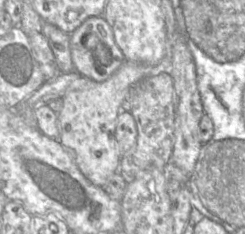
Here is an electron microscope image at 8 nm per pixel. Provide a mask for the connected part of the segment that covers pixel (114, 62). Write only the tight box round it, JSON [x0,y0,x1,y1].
[70,16,124,80]

